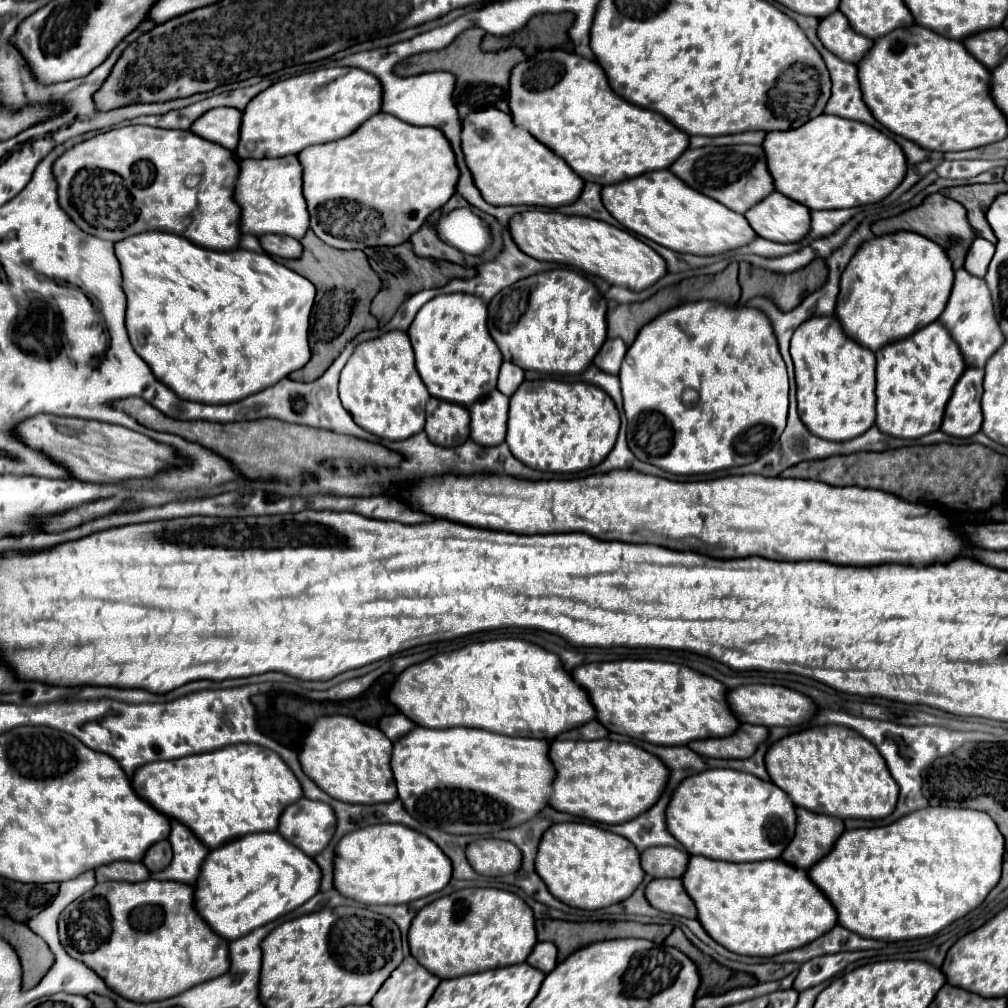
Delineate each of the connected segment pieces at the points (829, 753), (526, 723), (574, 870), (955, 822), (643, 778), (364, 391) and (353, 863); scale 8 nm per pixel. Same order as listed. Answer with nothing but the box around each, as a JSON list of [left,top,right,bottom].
[[765,725,899,819],[389,639,595,739],[535,823,643,909],[807,807,1003,941],[549,739,667,823],[339,331,429,441],[333,825,451,905]]

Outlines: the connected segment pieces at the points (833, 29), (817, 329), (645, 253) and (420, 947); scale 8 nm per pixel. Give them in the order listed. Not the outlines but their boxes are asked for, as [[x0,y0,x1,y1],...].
[[817,11,873,63],[791,317,875,441],[509,211,667,291],[409,889,537,979]]

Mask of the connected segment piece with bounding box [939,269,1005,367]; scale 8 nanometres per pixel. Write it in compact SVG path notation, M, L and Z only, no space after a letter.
M965 269L955 271L955 285L953 285L947 309L941 313L939 321L949 329L953 339L959 343L959 349L965 357L967 367L985 367L987 359L1005 343L999 323L995 321L987 283L979 277L973 277Z

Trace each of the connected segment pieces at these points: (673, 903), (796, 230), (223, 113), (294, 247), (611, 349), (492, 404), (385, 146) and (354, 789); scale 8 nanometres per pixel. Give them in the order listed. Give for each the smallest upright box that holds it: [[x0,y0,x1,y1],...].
[[645,879,697,919],[745,191,811,243],[189,107,241,151],[259,235,303,259],[595,339,627,375],[469,389,509,445],[297,113,459,249],[299,715,397,805]]

